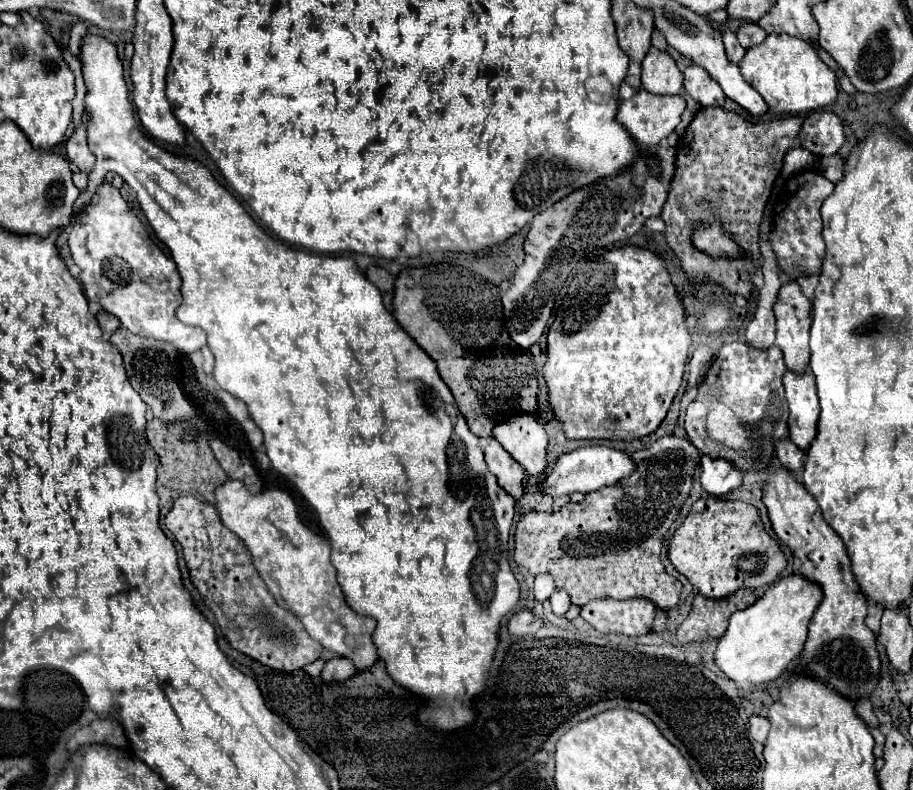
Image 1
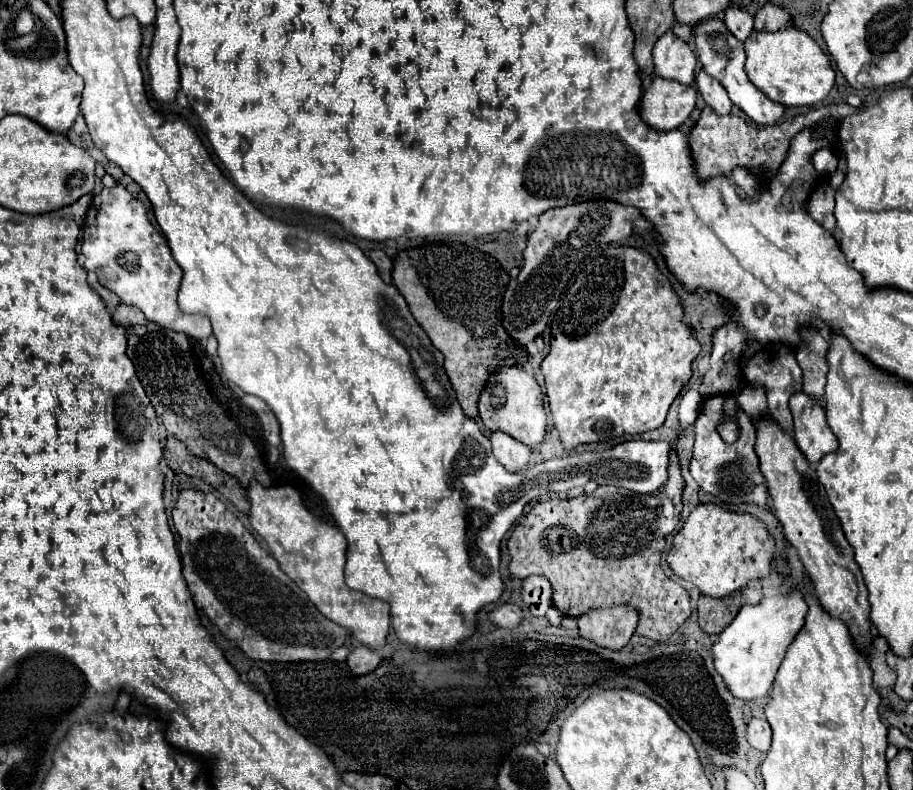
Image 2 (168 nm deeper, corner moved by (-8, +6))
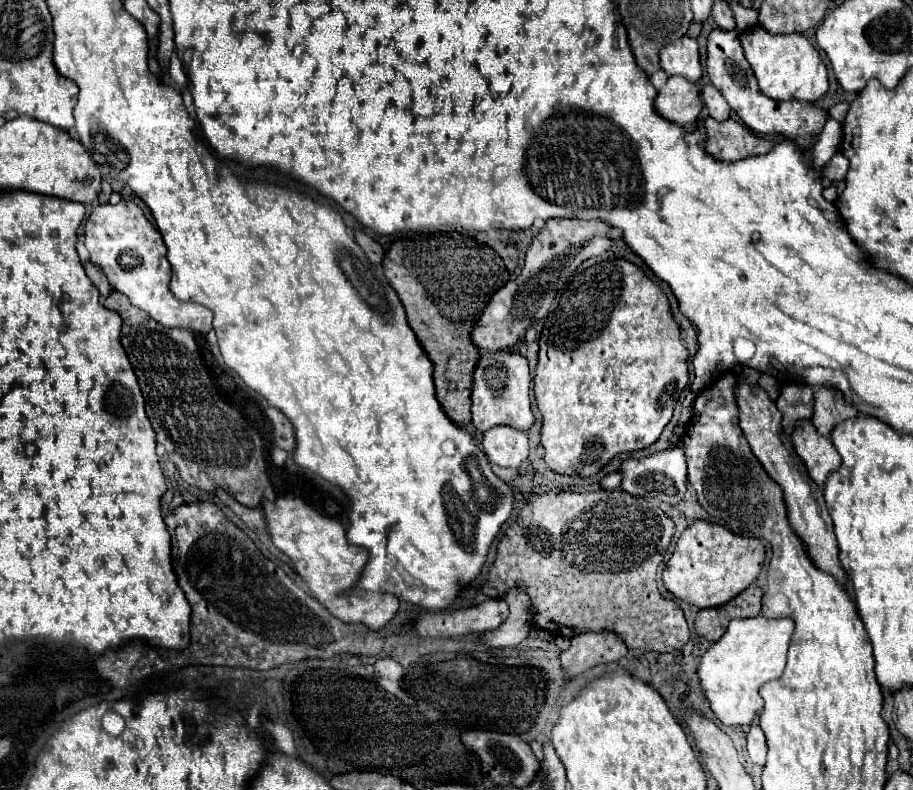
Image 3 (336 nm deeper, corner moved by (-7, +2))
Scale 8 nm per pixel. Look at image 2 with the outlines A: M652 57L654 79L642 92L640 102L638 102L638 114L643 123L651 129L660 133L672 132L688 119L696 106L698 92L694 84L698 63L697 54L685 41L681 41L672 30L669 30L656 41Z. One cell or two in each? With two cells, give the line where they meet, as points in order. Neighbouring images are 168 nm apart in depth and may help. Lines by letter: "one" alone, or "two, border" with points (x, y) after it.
A: two, border (654, 76), (661, 76), (693, 86)

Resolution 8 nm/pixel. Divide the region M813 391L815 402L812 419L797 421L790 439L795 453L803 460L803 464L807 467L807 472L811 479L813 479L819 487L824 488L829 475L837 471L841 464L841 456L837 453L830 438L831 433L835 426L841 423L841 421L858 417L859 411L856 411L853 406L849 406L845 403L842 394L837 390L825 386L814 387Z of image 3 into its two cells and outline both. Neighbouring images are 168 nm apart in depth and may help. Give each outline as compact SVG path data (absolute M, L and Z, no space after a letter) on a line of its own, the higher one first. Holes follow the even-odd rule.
M814 387L814 414L810 419L820 435L830 438L835 426L846 419L858 417L859 411L845 403L837 390Z
M810 420L797 421L790 439L811 479L824 488L829 475L837 471L841 464L841 456L832 439L820 435Z

